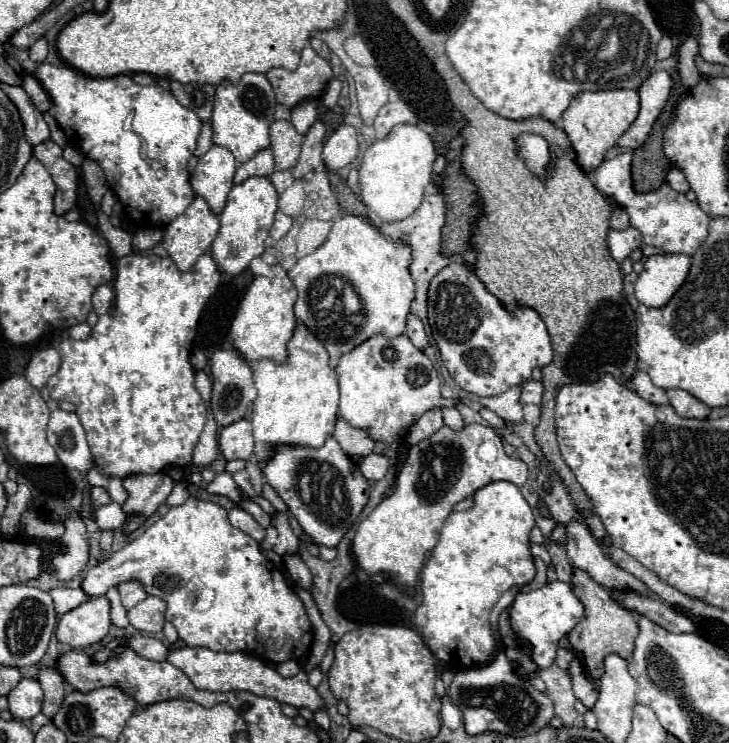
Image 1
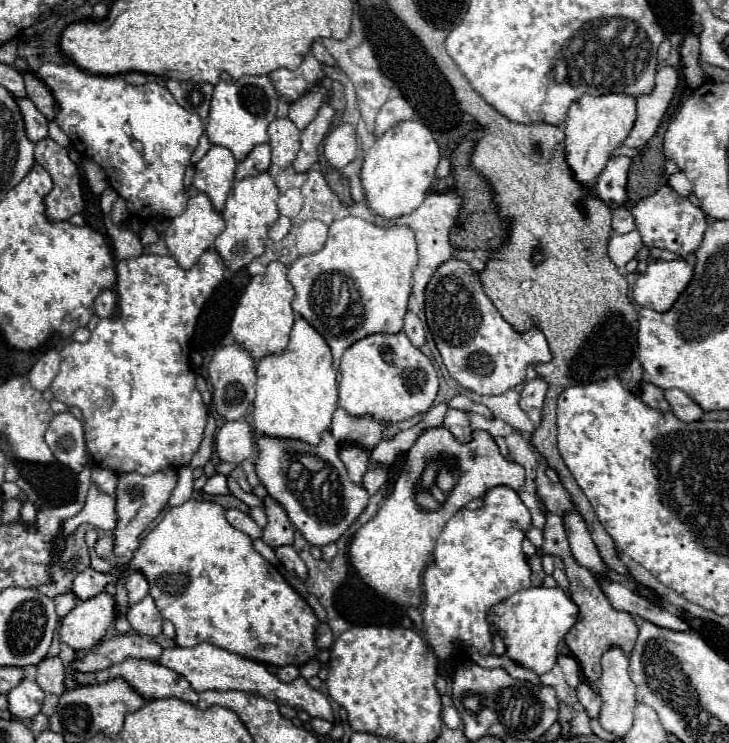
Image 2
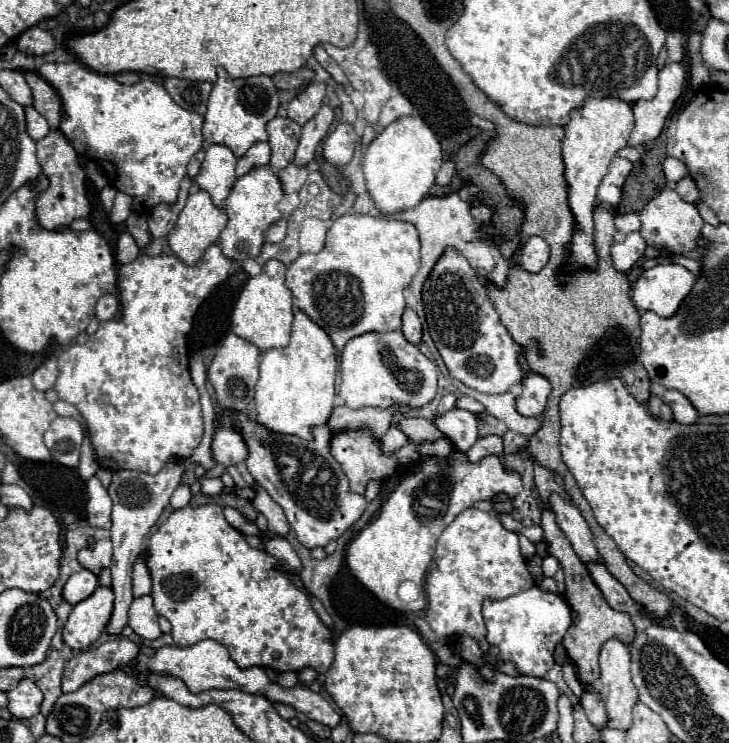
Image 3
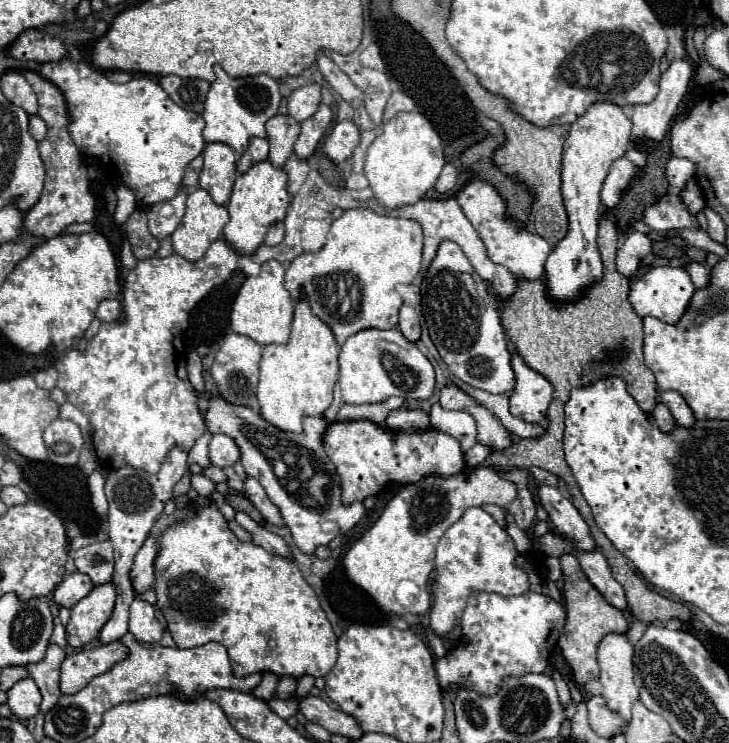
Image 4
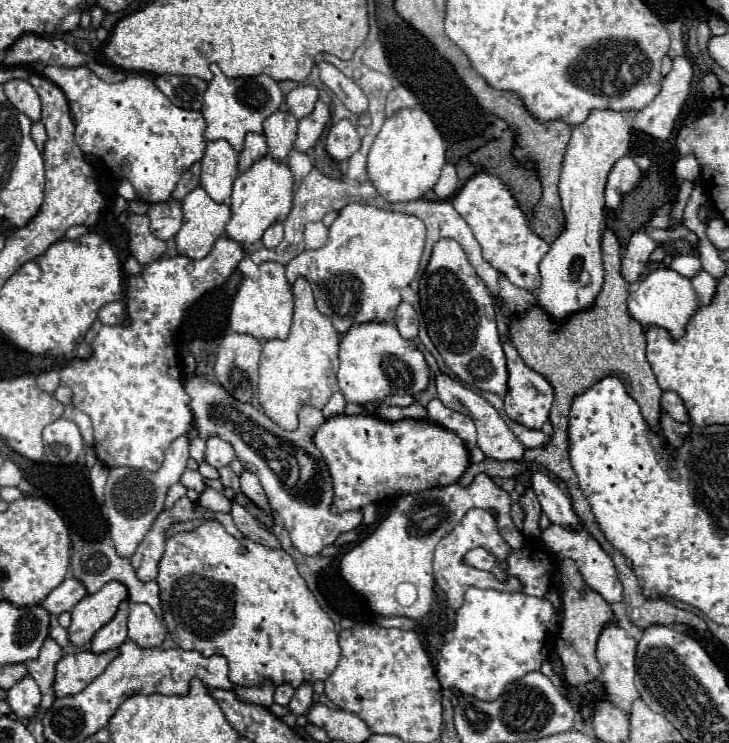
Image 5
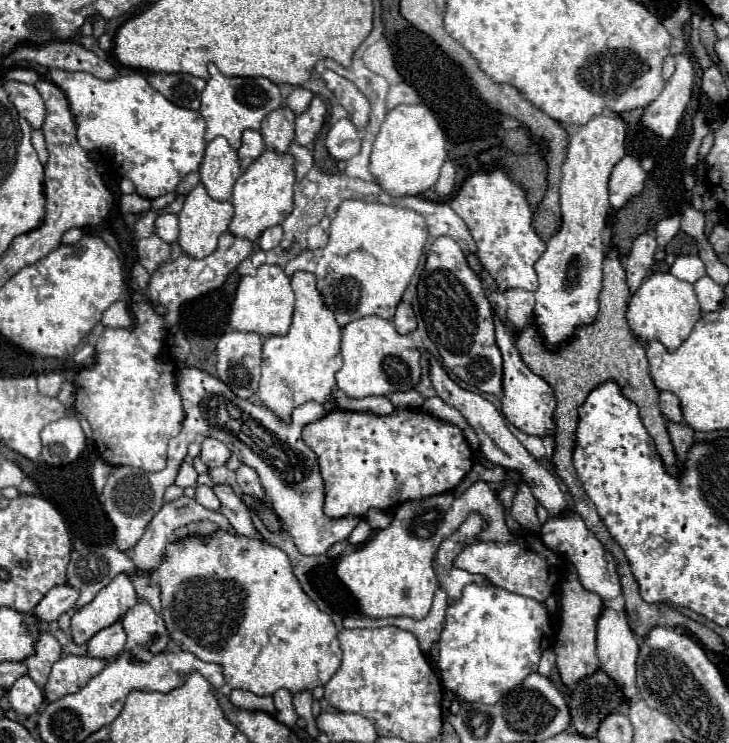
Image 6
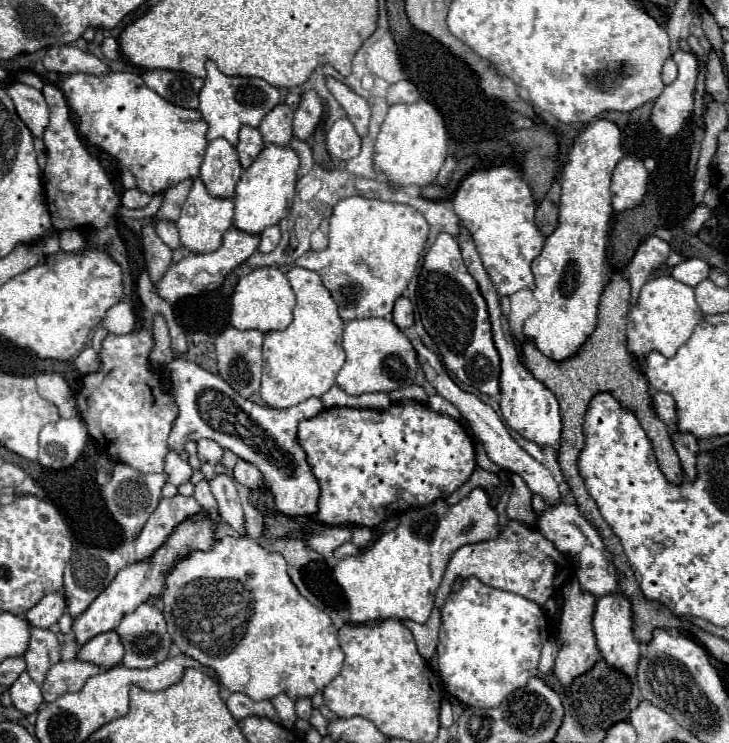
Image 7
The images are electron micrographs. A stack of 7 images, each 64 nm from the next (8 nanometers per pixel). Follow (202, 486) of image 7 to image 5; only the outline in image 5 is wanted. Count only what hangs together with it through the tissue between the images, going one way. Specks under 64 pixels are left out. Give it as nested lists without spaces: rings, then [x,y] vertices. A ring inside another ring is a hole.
[[[212,488],[200,494],[200,506],[204,506],[206,510],[214,510],[214,512],[224,512],[224,514],[230,512],[230,500],[222,492],[216,492]]]

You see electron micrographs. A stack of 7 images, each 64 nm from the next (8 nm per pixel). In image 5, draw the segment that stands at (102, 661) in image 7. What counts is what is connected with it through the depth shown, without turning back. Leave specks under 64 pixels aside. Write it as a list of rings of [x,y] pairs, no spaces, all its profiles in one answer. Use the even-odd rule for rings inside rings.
[[[122,600],[116,616],[96,632],[96,636],[92,640],[92,650],[94,652],[106,652],[108,648],[118,648],[126,640],[128,604],[130,604],[130,600]]]

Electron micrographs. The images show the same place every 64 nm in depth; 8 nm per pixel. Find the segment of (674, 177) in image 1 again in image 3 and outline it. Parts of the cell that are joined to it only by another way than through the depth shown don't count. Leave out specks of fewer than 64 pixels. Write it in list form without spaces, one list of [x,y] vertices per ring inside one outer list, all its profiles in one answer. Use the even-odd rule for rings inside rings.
[[[686,176],[680,182],[676,182],[676,192],[688,200],[688,202],[698,202],[698,192],[696,192],[696,184],[692,184],[692,180]]]

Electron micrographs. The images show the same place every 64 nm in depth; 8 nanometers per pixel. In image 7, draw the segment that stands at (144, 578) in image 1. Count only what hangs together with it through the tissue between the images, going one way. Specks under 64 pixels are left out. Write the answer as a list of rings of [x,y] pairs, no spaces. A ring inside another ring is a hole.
[[[224,536],[222,540],[216,540],[214,546],[210,550],[194,550],[190,552],[186,558],[180,558],[174,568],[166,574],[164,578],[164,594],[162,594],[162,602],[164,602],[164,618],[166,618],[166,624],[168,624],[168,632],[174,640],[174,644],[188,656],[192,656],[194,660],[198,660],[200,664],[204,666],[210,666],[216,670],[218,674],[218,680],[220,684],[224,684],[230,692],[244,692],[248,694],[250,698],[254,700],[270,700],[274,698],[276,694],[280,692],[286,692],[292,700],[298,700],[302,696],[306,698],[312,698],[314,692],[318,690],[324,690],[340,672],[342,668],[342,662],[344,662],[344,652],[340,650],[340,644],[338,644],[338,630],[336,626],[332,624],[330,616],[322,610],[318,610],[312,602],[308,602],[300,592],[298,588],[292,584],[290,576],[288,576],[288,564],[284,560],[282,554],[278,552],[270,552],[270,550],[264,550],[256,540],[252,540],[250,536],[240,536],[240,538],[234,538],[234,536]],[[52,592],[52,594],[46,594],[32,610],[28,610],[26,618],[30,620],[32,626],[50,628],[54,622],[60,620],[64,612],[66,612],[64,592]]]

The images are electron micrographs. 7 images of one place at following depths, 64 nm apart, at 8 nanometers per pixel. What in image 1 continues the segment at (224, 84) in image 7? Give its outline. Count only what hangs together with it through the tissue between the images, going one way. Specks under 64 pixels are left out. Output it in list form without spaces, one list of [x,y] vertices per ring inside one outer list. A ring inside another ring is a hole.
[[[244,74],[240,86],[224,80],[216,88],[214,112],[212,112],[212,128],[214,128],[214,144],[228,148],[238,162],[250,160],[256,152],[266,150],[270,146],[268,128],[274,122],[276,98],[270,82],[264,74]]]

